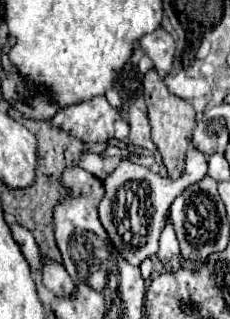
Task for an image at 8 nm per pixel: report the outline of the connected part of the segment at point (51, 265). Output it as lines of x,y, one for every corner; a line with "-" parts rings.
44,259
42,267
42,285
52,291
56,297
72,297
76,295
76,287
72,287
72,279
60,263
52,259

